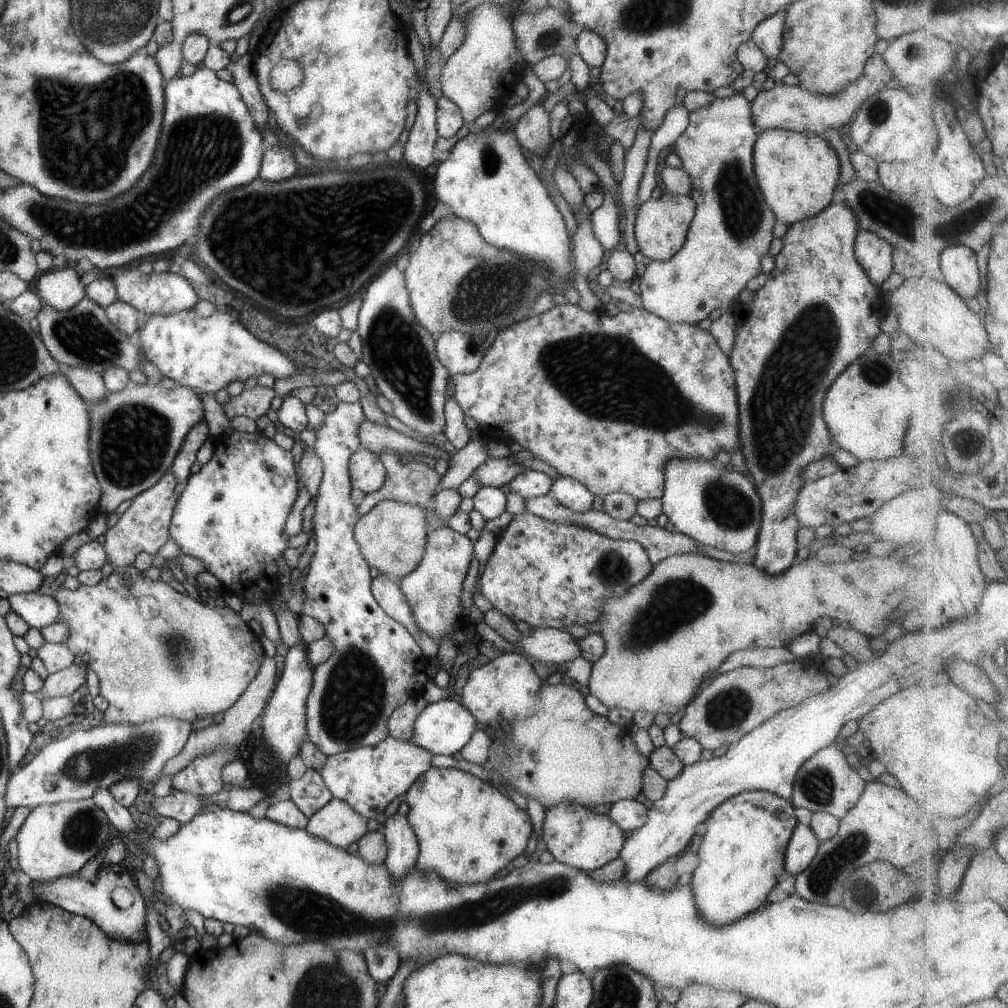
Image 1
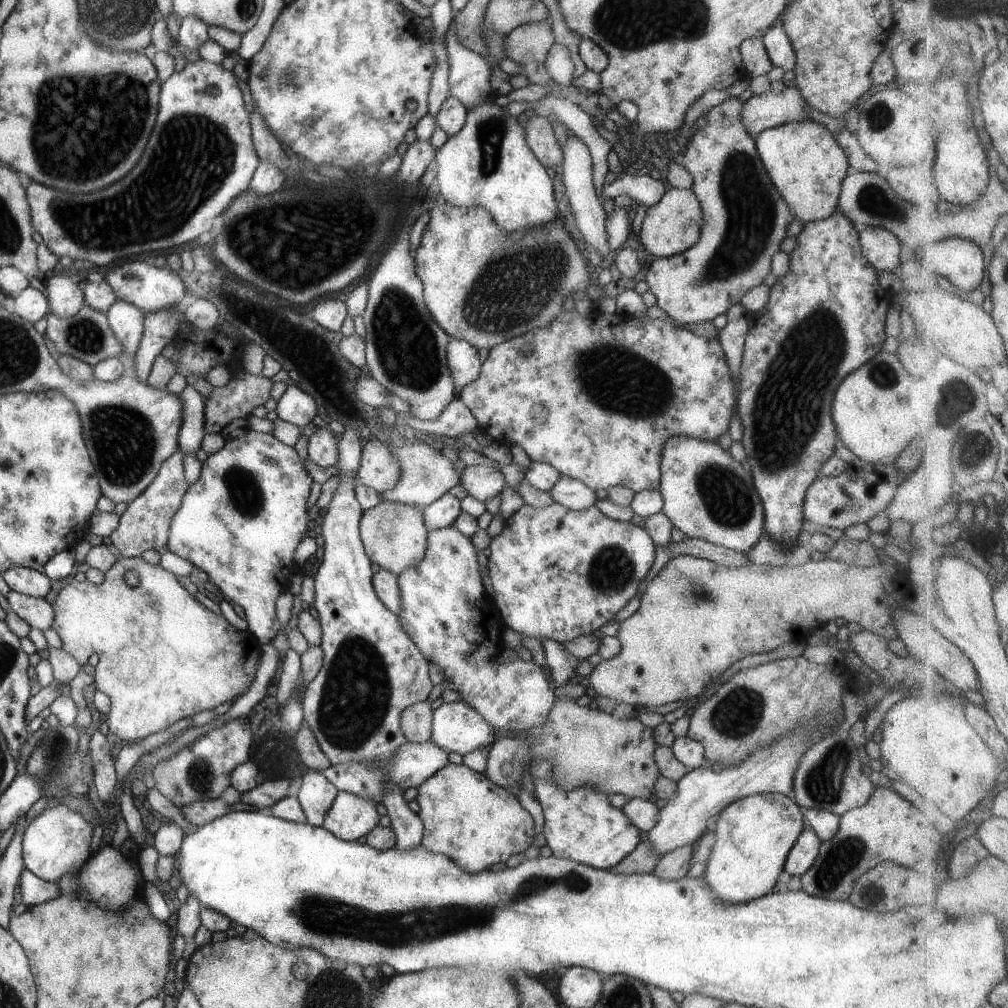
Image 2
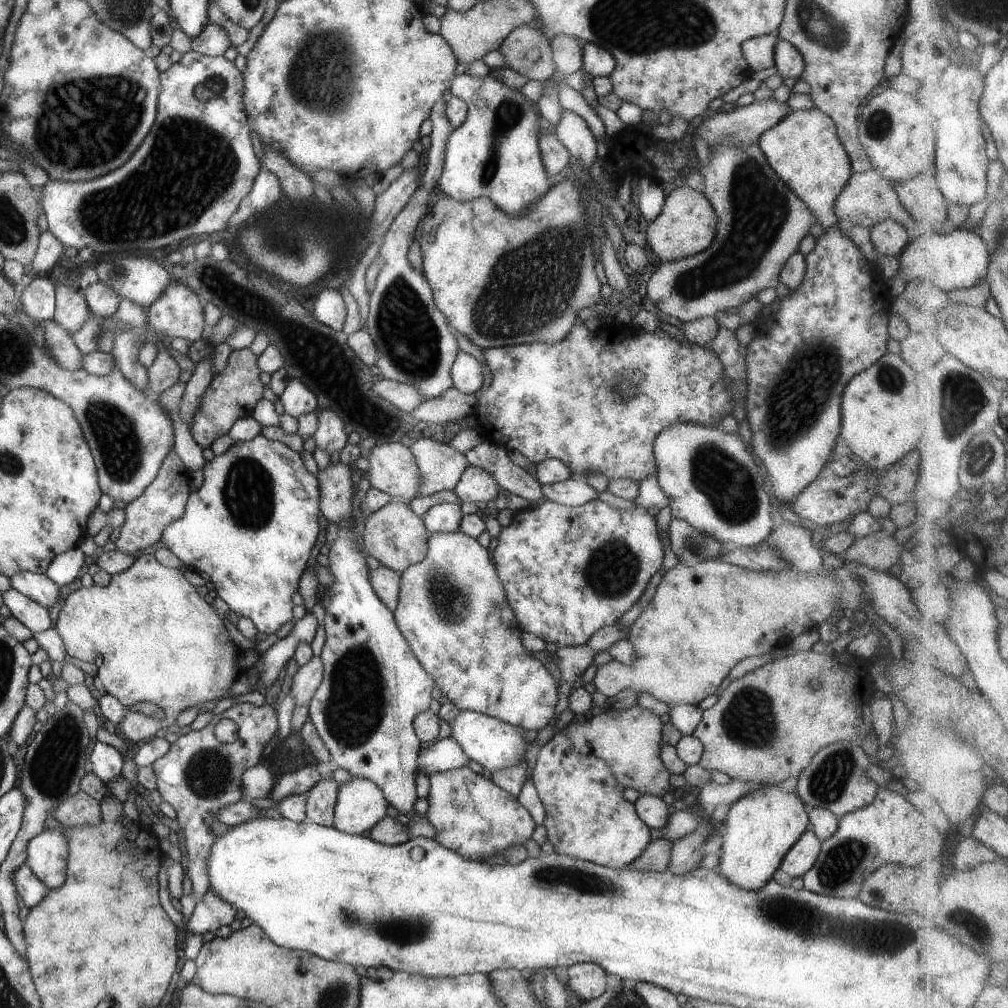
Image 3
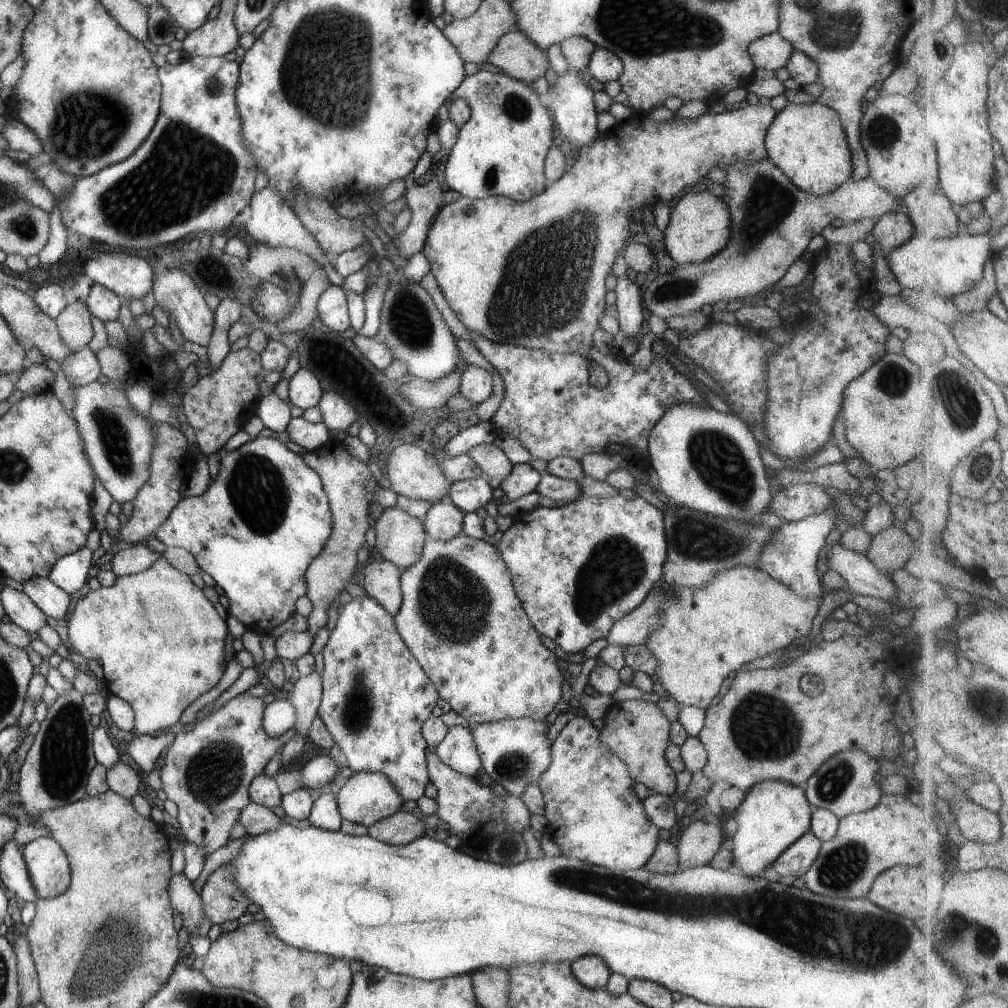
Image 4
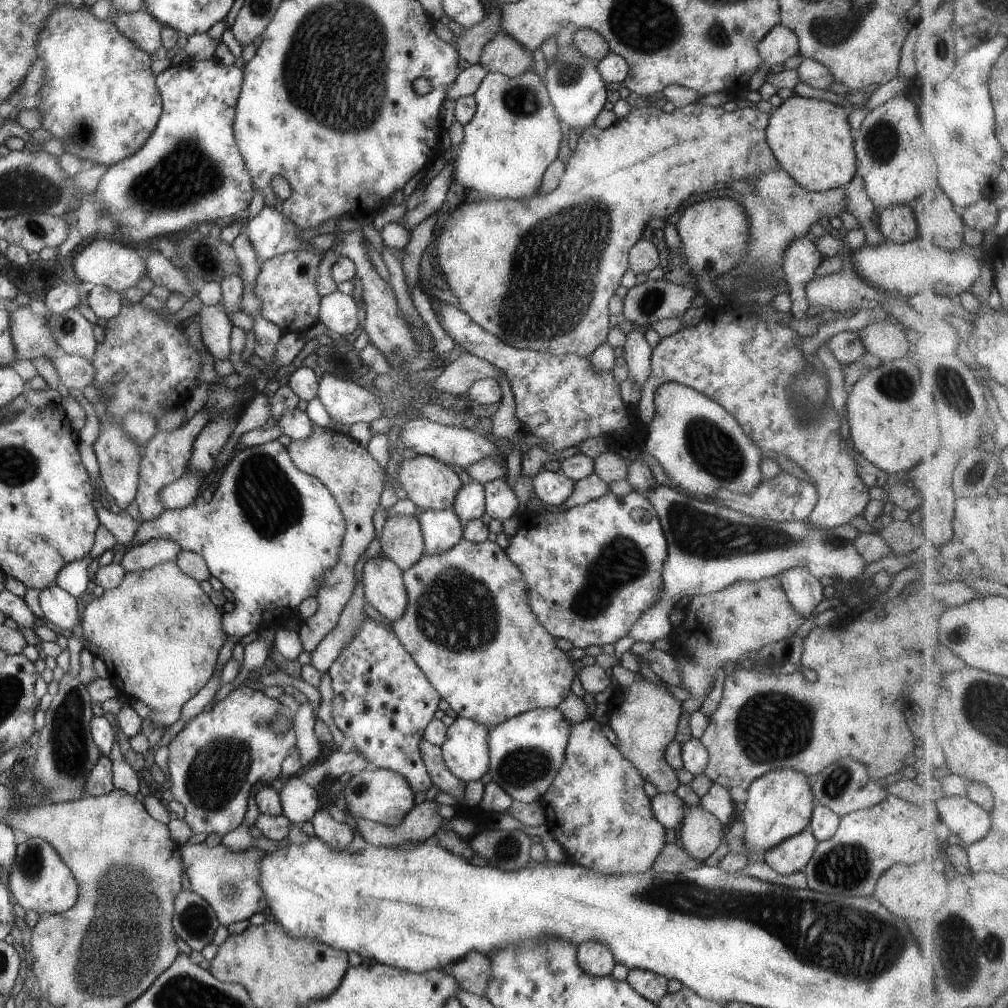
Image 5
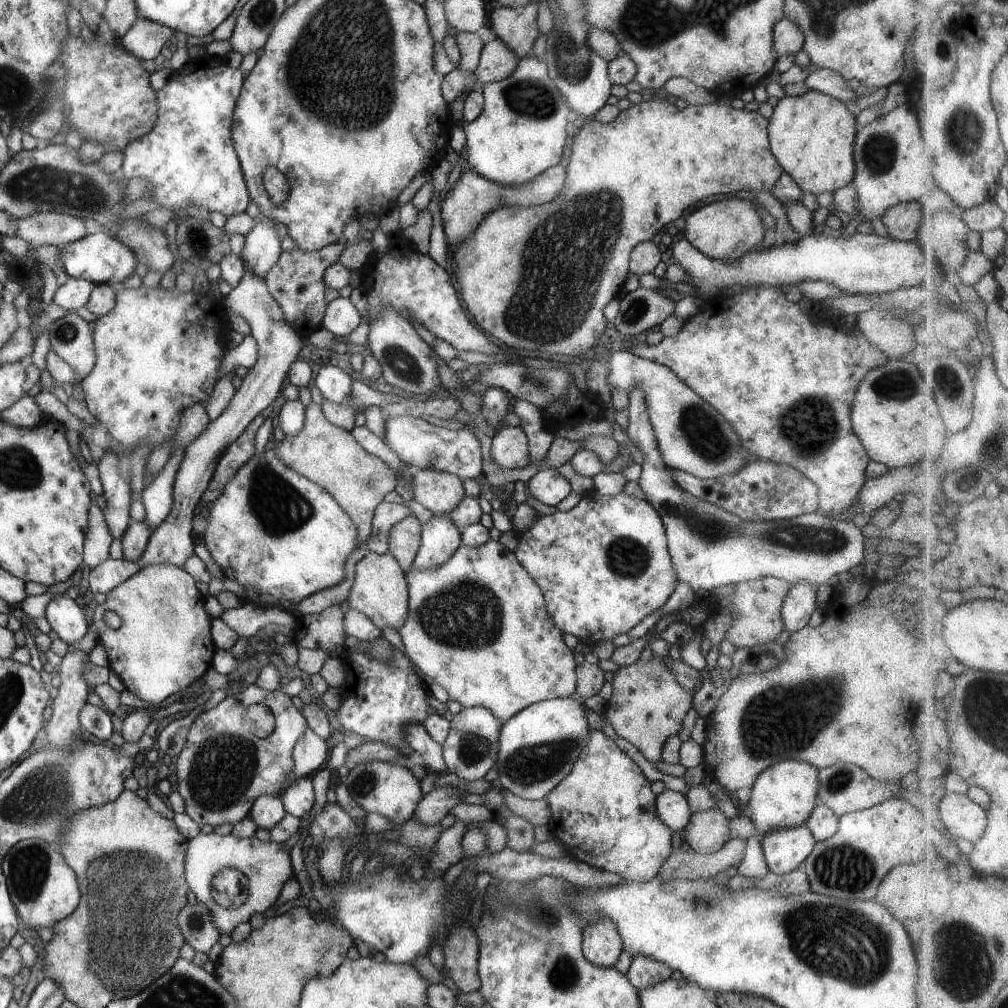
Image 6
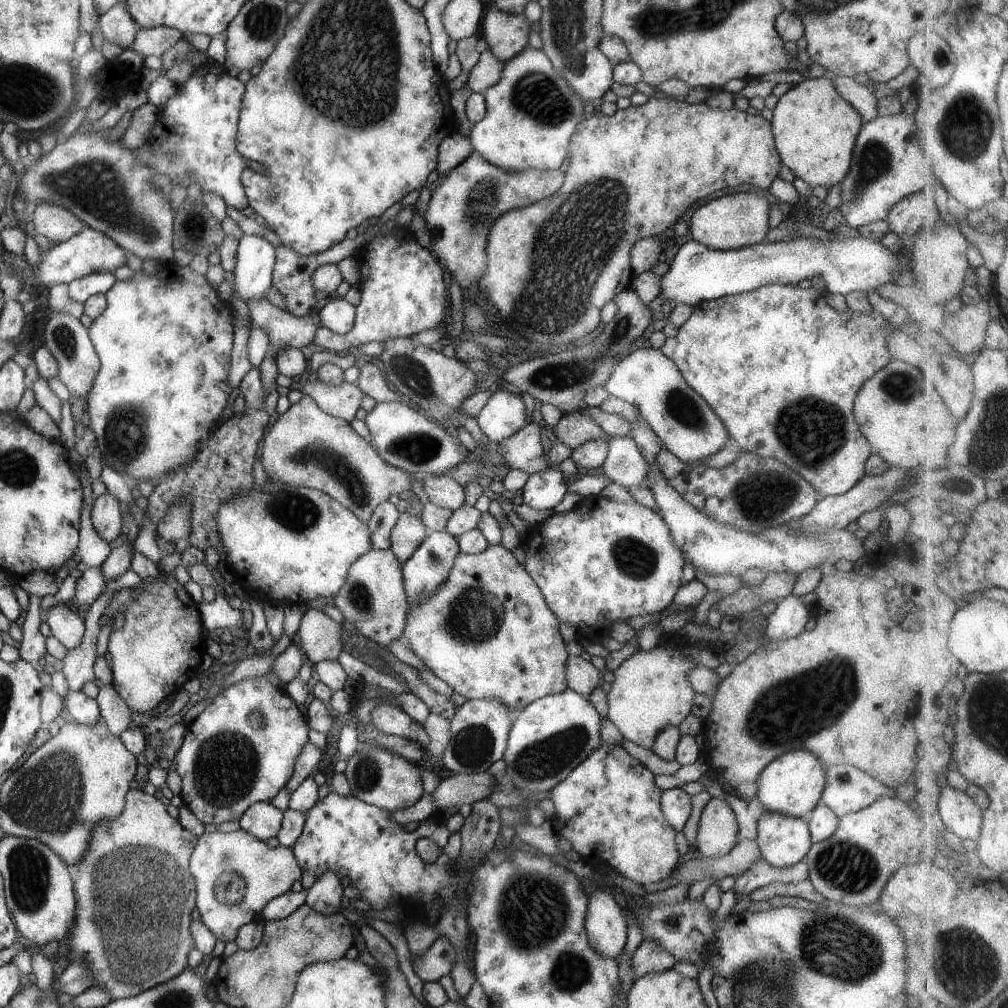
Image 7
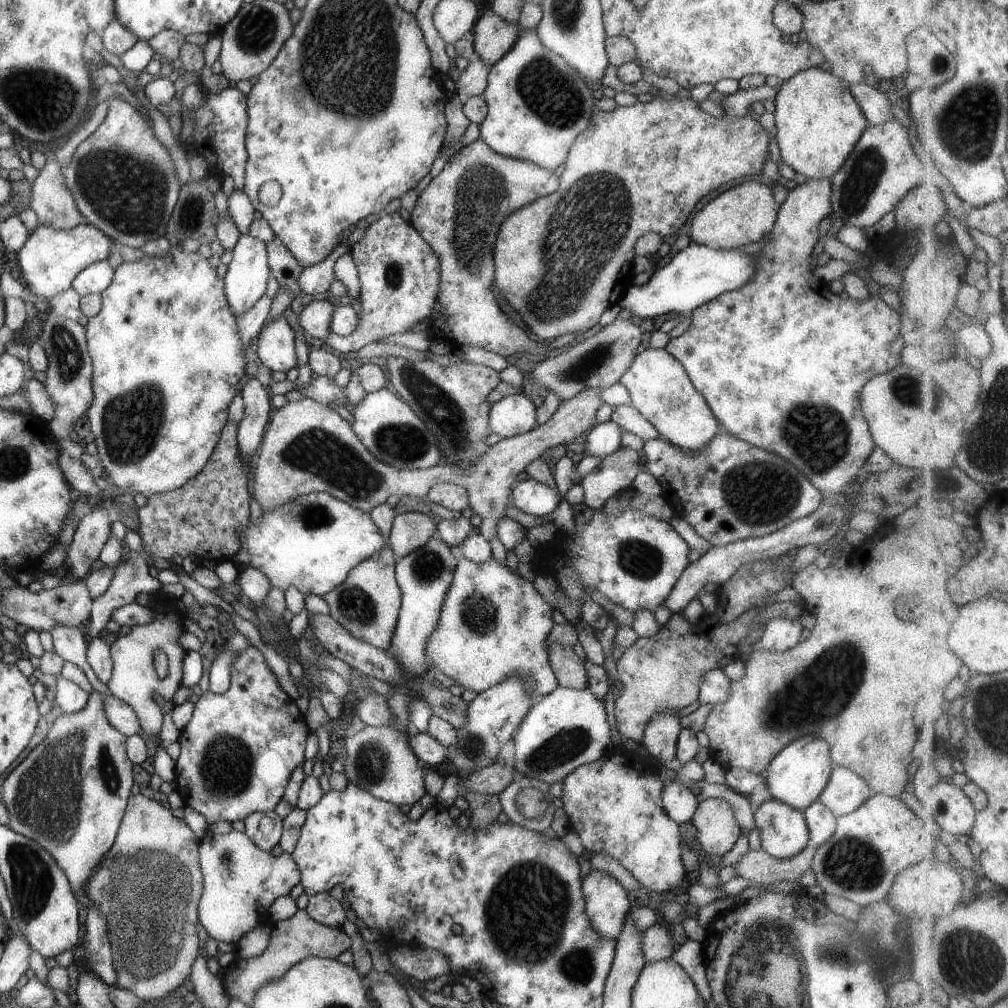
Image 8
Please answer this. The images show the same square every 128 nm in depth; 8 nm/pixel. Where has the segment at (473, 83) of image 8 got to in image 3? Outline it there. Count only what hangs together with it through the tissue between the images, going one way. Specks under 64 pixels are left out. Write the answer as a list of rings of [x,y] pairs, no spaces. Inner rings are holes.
[[[521,25],[505,36],[497,48],[501,54],[505,68],[525,76],[528,80],[547,81],[553,71],[553,64],[534,64],[535,62],[551,62],[552,52],[550,40],[536,25]]]

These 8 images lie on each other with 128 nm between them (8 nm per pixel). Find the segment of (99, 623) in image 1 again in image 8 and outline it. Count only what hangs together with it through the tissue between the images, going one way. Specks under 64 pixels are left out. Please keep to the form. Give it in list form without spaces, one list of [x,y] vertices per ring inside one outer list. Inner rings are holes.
[[[157,590],[153,592],[154,599],[149,607],[152,617],[150,622],[141,625],[132,625],[129,627],[129,631],[124,635],[119,635],[116,639],[109,642],[110,660],[112,663],[112,670],[109,681],[105,684],[107,686],[109,694],[114,698],[121,700],[124,704],[127,704],[135,714],[139,727],[146,734],[158,734],[160,732],[162,724],[162,715],[157,702],[154,700],[155,695],[163,697],[165,700],[171,700],[174,692],[180,686],[182,676],[182,661],[187,651],[185,651],[178,642],[179,636],[184,632],[182,630],[182,620],[184,615],[178,613],[178,610],[174,607],[174,603],[177,600],[177,608],[182,608],[179,602],[178,595],[167,594],[163,590]],[[155,650],[163,652],[167,657],[167,674],[165,678],[159,678],[156,676],[155,668],[153,668],[153,654]]]

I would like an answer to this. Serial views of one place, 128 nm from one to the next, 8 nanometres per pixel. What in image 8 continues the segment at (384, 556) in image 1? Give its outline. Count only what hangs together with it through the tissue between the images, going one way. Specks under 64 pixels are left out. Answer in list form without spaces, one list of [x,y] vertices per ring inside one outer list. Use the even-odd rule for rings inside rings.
[[[415,512],[395,516],[387,541],[390,550],[397,556],[403,557],[426,544],[435,534],[435,522]]]

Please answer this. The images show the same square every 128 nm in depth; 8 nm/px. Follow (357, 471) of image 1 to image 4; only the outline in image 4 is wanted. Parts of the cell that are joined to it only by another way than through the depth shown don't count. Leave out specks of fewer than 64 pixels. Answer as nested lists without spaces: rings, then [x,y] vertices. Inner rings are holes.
[[[397,444],[385,458],[384,477],[389,482],[389,490],[396,495],[407,496],[411,499],[429,501],[431,504],[445,500],[450,483],[441,474],[435,458],[421,448],[411,444]]]

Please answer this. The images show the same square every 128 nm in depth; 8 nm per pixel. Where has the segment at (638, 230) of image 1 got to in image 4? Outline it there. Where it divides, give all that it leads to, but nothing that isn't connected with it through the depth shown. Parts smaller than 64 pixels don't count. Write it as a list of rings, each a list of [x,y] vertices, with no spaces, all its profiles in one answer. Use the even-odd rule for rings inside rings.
[[[688,189],[682,192],[681,198],[670,208],[669,222],[663,230],[665,252],[677,264],[697,264],[715,256],[725,248],[731,234],[729,210],[721,196],[716,197],[705,189]]]

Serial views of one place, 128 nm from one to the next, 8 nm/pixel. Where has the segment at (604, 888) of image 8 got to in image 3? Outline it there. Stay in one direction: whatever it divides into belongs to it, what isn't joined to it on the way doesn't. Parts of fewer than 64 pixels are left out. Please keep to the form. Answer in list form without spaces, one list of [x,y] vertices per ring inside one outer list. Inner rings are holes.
[[[591,962],[575,963],[567,967],[567,988],[580,1002],[593,1000],[605,990],[605,970]]]

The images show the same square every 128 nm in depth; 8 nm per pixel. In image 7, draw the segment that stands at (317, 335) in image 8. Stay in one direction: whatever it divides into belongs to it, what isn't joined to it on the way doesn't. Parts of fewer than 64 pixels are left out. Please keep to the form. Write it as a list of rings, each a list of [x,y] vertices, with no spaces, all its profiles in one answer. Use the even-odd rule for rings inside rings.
[[[265,294],[258,300],[247,301],[246,304],[248,307],[251,328],[259,328],[261,331],[264,331],[268,339],[267,351],[265,352],[260,366],[257,368],[260,374],[262,396],[267,397],[274,393],[277,386],[276,378],[279,376],[279,372],[276,366],[276,357],[278,356],[278,353],[284,349],[300,350],[302,347],[306,347],[311,343],[313,334],[320,326],[319,313],[312,312],[311,315],[296,318],[285,310],[281,310],[281,308],[277,308],[277,306],[270,304]]]

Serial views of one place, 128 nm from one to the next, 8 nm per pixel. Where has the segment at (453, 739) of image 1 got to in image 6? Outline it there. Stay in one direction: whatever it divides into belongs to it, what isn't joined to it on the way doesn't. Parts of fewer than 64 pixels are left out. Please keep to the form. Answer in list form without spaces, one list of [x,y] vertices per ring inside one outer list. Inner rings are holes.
[[[570,697],[532,703],[502,722],[497,738],[497,779],[494,785],[527,801],[546,799],[547,794],[569,773],[588,734],[588,724],[581,704]]]

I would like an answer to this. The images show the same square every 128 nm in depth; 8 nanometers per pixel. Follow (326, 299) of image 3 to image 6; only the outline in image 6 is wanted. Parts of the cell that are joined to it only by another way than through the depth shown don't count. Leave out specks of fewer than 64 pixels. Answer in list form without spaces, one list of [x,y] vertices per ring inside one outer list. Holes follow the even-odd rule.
[[[335,298],[326,305],[322,328],[335,338],[349,335],[359,324],[360,316],[348,298]]]

